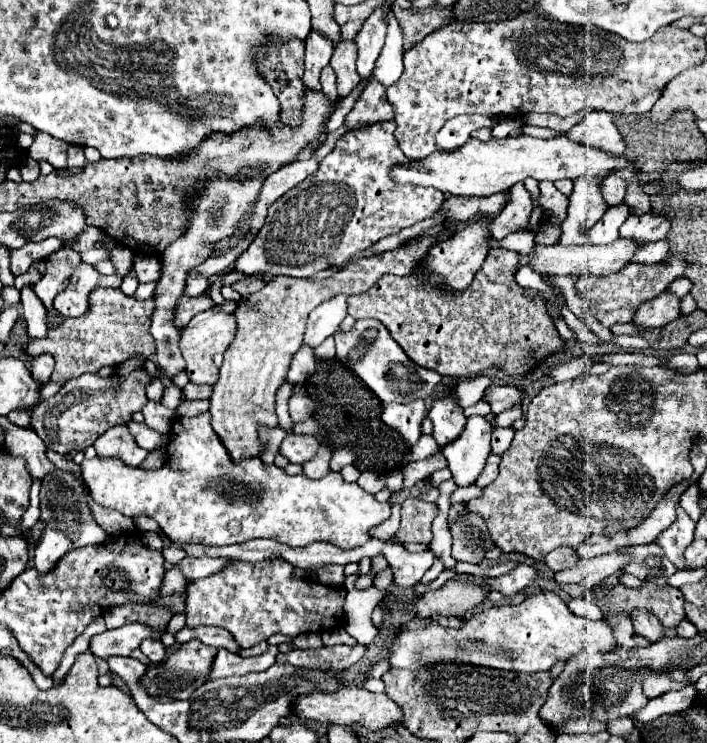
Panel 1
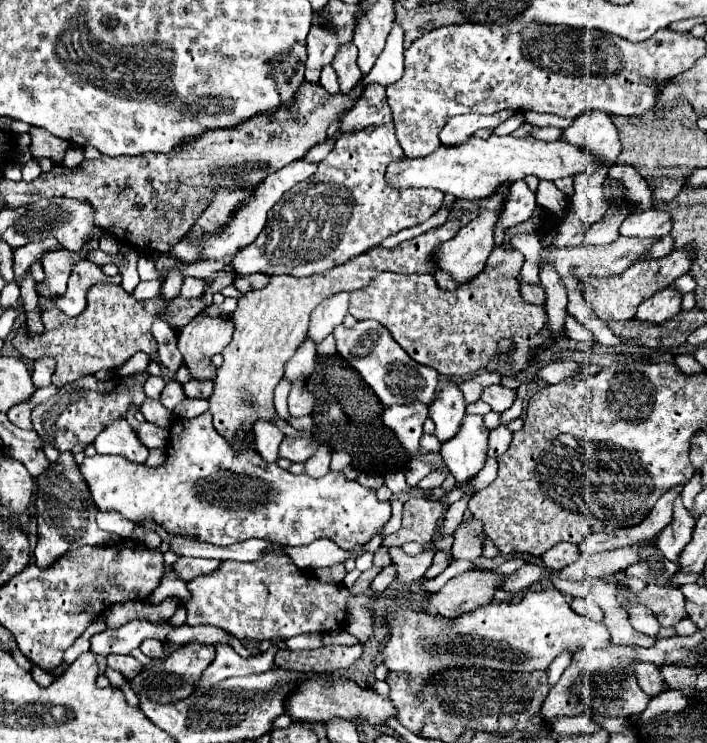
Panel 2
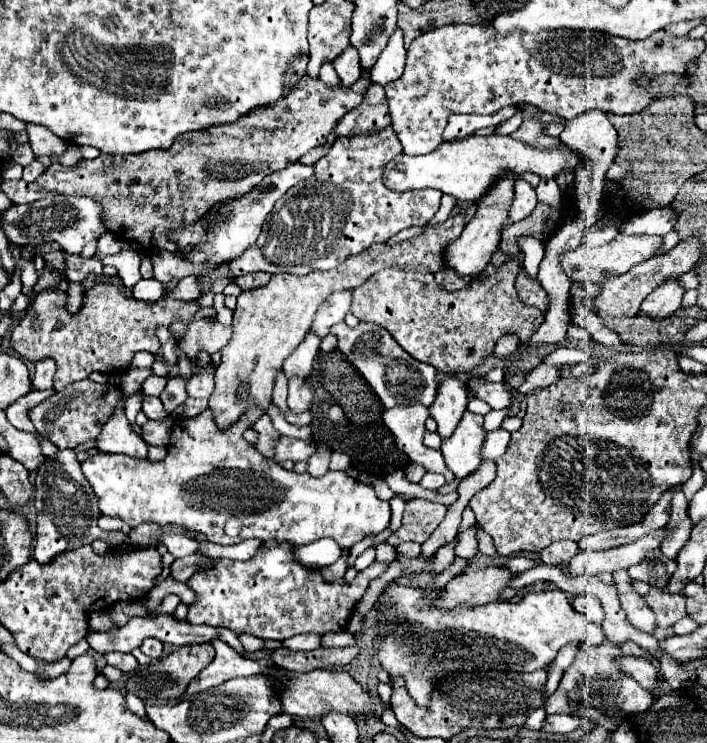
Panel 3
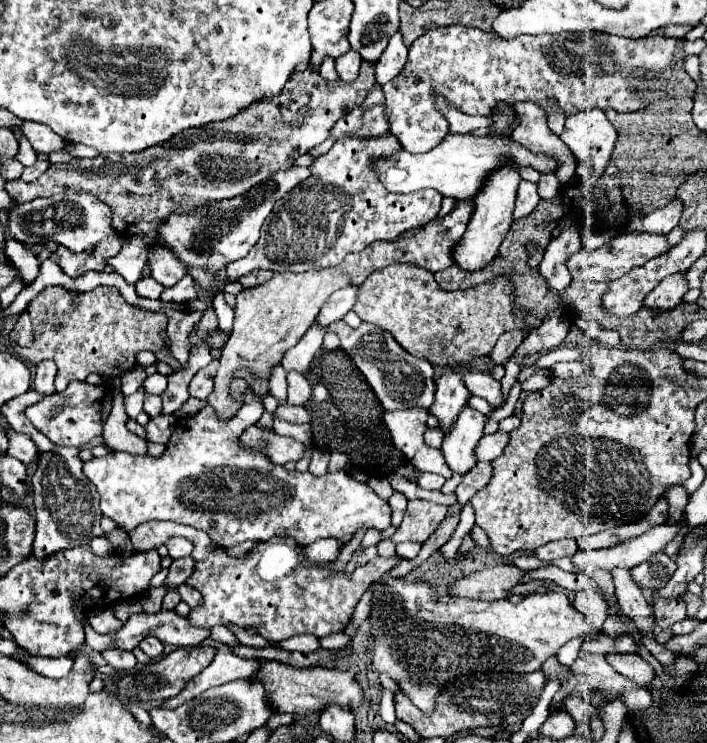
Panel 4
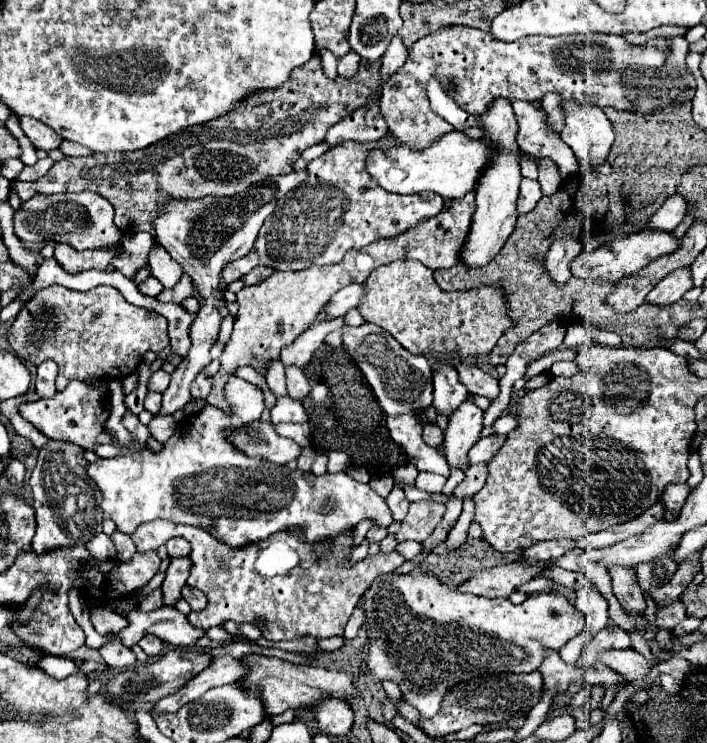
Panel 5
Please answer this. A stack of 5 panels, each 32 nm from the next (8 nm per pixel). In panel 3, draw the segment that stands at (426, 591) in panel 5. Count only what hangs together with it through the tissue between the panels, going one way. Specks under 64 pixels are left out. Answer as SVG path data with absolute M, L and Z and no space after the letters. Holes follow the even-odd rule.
M388 584L388 588L380 594L378 598L378 644L380 644L380 650L378 650L378 660L380 660L380 666L390 674L390 676L404 676L406 680L406 688L410 692L410 696L420 704L428 704L428 692L432 690L432 684L436 680L440 680L440 676L448 676L448 672L458 672L458 670L472 670L472 668L484 668L484 670L514 670L514 672L534 672L534 670L542 670L546 668L554 656L558 654L558 650L570 642L580 642L580 644L588 644L588 646L600 646L604 644L606 640L606 632L602 626L596 626L594 622L590 622L586 616L578 614L570 602L566 600L566 594L562 590L546 590L546 592L528 592L518 604L514 602L492 602L492 604L484 604L484 606L476 606L476 608L454 608L452 612L442 612L438 608L432 608L432 600L434 600L434 594L432 590L418 590L418 588L410 588L410 586L398 586L398 584Z

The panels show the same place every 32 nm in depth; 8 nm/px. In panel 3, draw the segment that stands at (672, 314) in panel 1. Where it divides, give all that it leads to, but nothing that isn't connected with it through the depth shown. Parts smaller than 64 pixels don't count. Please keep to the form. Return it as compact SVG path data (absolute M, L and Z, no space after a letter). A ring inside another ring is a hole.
M668 280L668 284L664 284L664 288L656 288L656 292L652 292L652 296L648 296L644 300L638 316L646 316L646 318L654 318L654 320L668 318L676 310L680 310L682 296L684 296L684 288L680 288L680 284L676 280Z

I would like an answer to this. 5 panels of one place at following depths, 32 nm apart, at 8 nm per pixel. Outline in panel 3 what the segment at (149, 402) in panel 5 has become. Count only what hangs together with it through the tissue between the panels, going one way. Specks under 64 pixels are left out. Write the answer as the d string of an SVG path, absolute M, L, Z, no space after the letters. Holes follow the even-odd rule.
M144 396L142 412L146 414L148 420L164 420L168 416L164 406L160 404L160 398L154 398L154 396Z

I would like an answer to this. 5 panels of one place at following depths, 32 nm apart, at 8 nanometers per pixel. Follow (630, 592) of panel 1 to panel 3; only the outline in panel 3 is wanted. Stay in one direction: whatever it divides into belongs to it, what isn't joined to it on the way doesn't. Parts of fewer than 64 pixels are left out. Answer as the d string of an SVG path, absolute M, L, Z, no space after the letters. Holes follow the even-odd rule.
M652 586L646 596L642 596L644 602L654 610L656 622L660 628L670 628L678 620L686 616L686 606L684 606L684 594L670 594L664 588Z

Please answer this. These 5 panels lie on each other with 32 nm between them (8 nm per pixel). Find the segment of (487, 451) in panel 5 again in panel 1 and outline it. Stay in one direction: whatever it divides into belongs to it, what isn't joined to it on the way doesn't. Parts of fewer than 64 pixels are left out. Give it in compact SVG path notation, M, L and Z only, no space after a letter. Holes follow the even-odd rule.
M494 428L492 432L492 454L502 454L514 438L514 428Z

